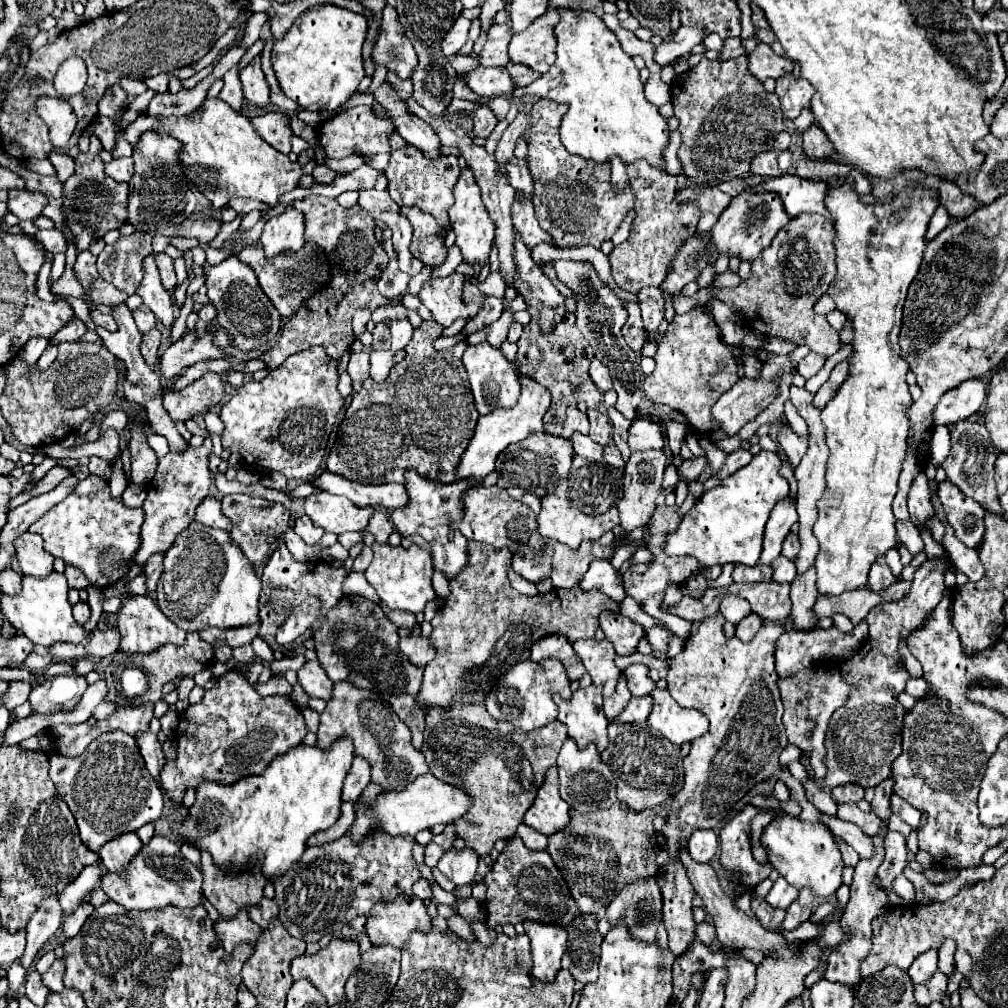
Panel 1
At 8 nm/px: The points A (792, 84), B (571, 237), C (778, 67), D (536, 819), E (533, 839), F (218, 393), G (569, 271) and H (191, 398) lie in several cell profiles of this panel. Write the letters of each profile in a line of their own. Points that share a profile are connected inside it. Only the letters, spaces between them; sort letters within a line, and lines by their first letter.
A
B
C
D
E
F H
G

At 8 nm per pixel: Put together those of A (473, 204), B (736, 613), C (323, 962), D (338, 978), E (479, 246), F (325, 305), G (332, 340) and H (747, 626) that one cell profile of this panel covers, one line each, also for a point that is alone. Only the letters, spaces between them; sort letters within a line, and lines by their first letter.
A E
B
C D
F G
H

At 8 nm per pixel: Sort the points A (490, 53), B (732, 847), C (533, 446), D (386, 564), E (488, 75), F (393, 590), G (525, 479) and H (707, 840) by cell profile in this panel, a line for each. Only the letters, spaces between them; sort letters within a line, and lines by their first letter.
A
B
C G
D F
E
H

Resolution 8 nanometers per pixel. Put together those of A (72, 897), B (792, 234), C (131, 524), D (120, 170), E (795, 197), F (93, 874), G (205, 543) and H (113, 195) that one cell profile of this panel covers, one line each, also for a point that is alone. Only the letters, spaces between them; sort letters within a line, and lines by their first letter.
A F
B
C
D
E
G
H

